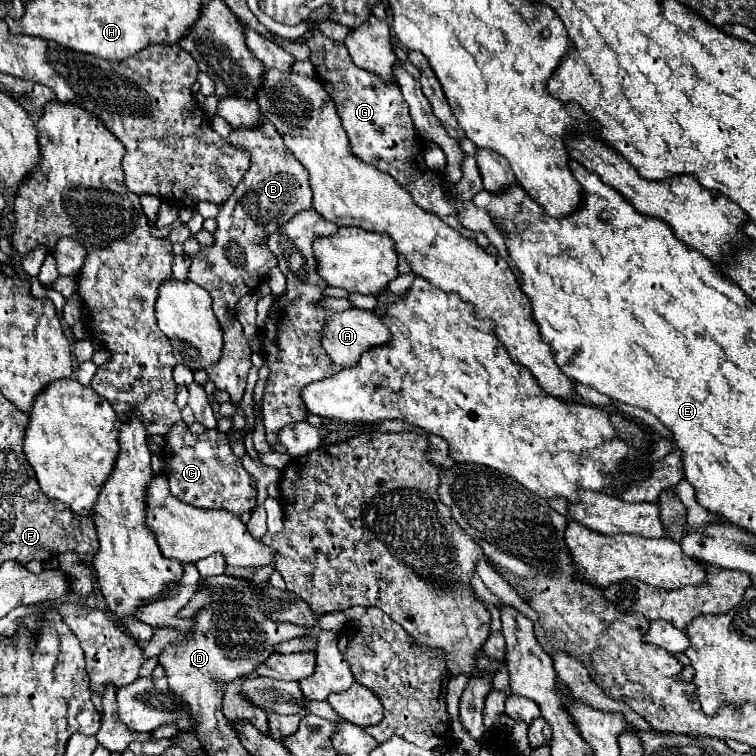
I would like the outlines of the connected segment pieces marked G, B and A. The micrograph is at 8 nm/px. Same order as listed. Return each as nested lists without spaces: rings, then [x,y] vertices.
[[[313,28],[309,32],[311,38],[305,44],[311,48],[311,62],[315,66],[317,78],[337,106],[337,114],[343,122],[353,154],[359,160],[391,174],[411,194],[419,208],[435,212],[435,216],[439,216],[447,226],[461,230],[453,202],[447,200],[447,192],[443,190],[443,176],[435,170],[429,170],[423,162],[425,144],[421,144],[417,138],[399,86],[381,84],[381,80],[377,80],[371,72],[357,68],[343,42],[333,42]]]
[[[271,122],[257,132],[237,132],[229,134],[229,140],[237,148],[251,152],[251,168],[245,172],[243,180],[237,184],[233,196],[221,204],[217,216],[215,244],[211,248],[201,248],[191,258],[189,280],[205,288],[213,298],[213,312],[225,330],[225,352],[217,366],[207,368],[209,380],[219,388],[229,392],[231,404],[239,408],[245,392],[247,372],[251,364],[251,348],[243,336],[243,328],[235,318],[235,304],[245,296],[255,292],[255,288],[267,278],[267,272],[277,266],[275,256],[267,248],[265,240],[273,232],[267,226],[275,222],[277,226],[289,222],[295,214],[311,208],[311,188],[307,168],[293,158],[293,154],[283,144],[281,134]]]
[[[359,308],[337,312],[337,316],[327,324],[327,328],[323,332],[323,348],[329,354],[329,358],[333,360],[333,364],[339,364],[341,368],[355,366],[363,352],[367,352],[375,346],[387,344],[389,340],[391,340],[391,332],[381,322],[381,318],[375,316],[373,312],[365,312],[365,310],[359,310]]]

